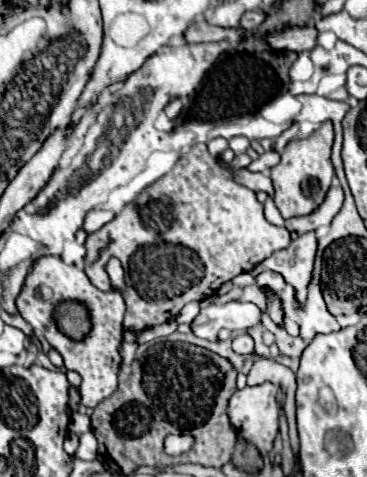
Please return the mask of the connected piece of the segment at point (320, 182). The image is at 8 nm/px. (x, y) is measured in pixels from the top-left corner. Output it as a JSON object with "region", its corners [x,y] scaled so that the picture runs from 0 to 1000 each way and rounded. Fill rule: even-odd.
{"region":[[[886,254],[842,287],[787,296],[766,317],[766,338],[749,350],[738,350],[749,430],[777,459],[842,451],[880,426],[886,405],[902,392],[902,375],[913,367],[902,346],[902,304],[907,304],[907,262]]]}

